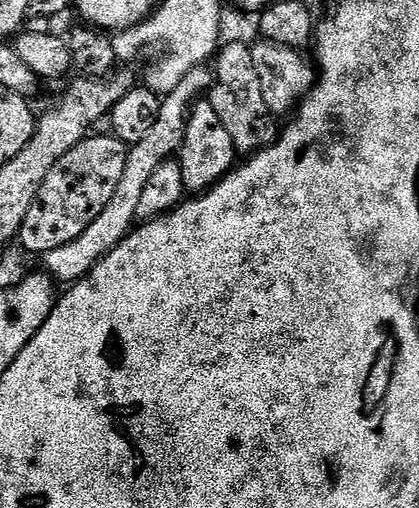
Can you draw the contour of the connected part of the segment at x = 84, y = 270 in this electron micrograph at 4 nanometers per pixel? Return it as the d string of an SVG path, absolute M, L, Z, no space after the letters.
M202 65L190 71L183 78L182 84L178 84L178 88L174 88L174 92L163 95L158 121L151 126L150 133L137 146L131 147L128 151L125 172L122 180L118 180L114 200L110 200L110 204L100 213L98 220L94 220L94 224L90 224L90 228L86 228L86 232L82 232L82 236L78 236L73 242L67 242L58 248L49 250L43 255L43 269L51 274L53 279L59 280L61 283L64 281L64 284L80 281L121 240L132 233L134 223L137 221L137 219L135 220L136 214L141 213L142 192L146 188L150 176L154 176L154 168L169 161L179 151L180 145L184 143L188 111L192 109L197 99L211 91L213 81L213 71L207 65Z

